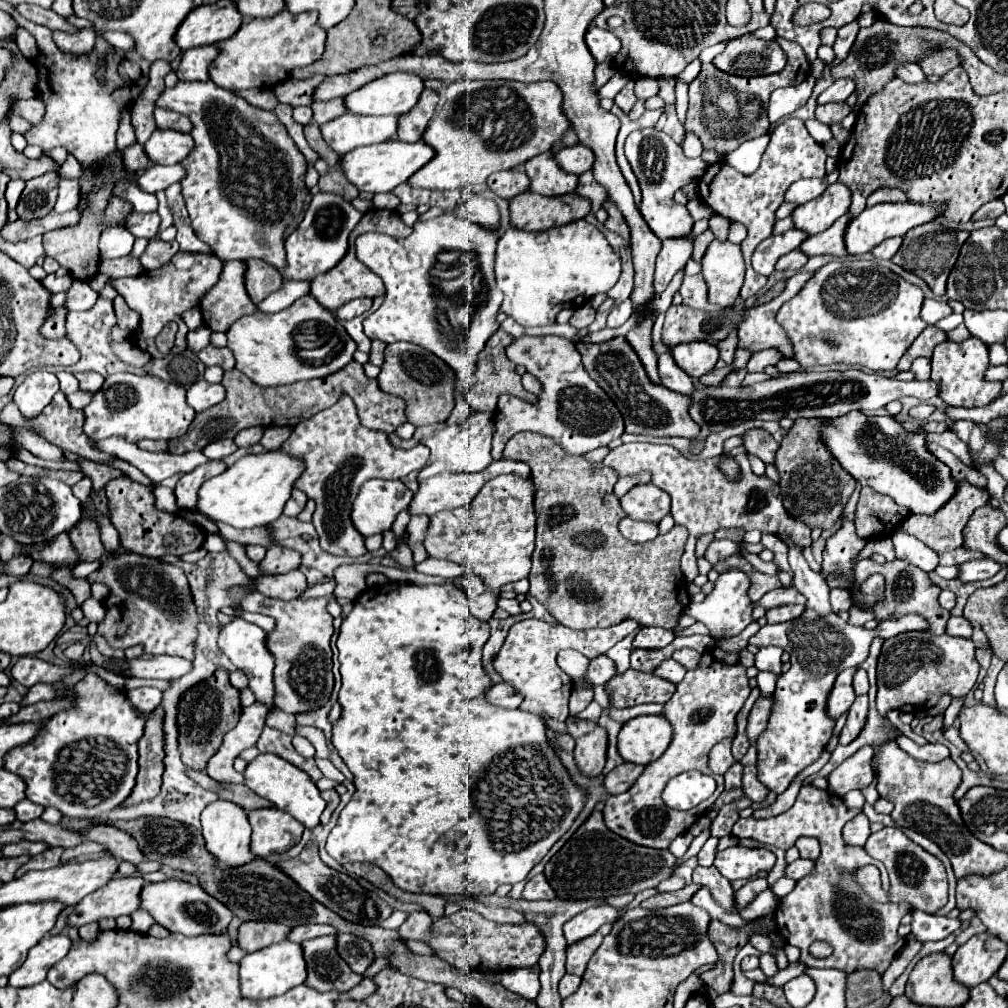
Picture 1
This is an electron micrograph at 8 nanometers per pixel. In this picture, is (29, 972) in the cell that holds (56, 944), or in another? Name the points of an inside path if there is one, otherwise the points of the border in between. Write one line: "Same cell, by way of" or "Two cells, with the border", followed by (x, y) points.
Same cell, by way of (41, 962)

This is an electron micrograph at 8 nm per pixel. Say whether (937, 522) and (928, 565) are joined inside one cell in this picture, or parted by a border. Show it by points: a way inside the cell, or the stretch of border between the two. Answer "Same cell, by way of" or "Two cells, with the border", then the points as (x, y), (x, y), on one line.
Two cells, with the border (897, 530), (913, 535), (916, 539), (922, 541), (924, 545), (927, 545), (939, 554)

